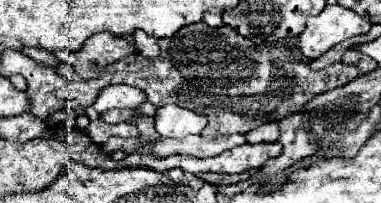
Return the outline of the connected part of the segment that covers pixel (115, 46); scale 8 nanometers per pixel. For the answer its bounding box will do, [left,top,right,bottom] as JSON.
[55,33,139,79]

